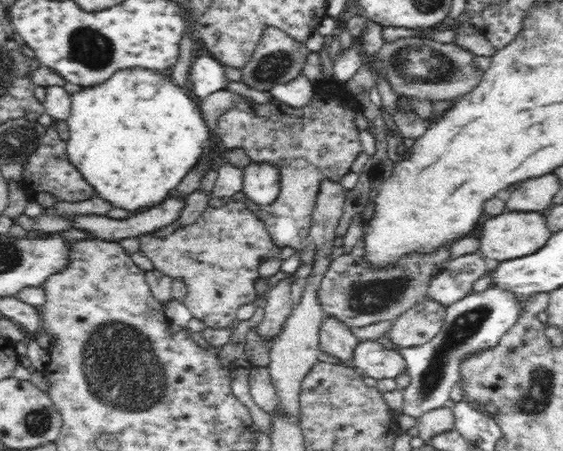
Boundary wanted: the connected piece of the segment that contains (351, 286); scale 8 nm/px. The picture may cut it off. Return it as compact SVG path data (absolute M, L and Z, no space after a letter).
M362 228L352 250L333 260L318 294L326 314L334 315L353 328L393 323L398 316L428 297L428 288L432 280L452 257L453 243L449 241L442 243L434 252L410 252L392 261L392 264L376 268L367 258L366 240L367 229Z

